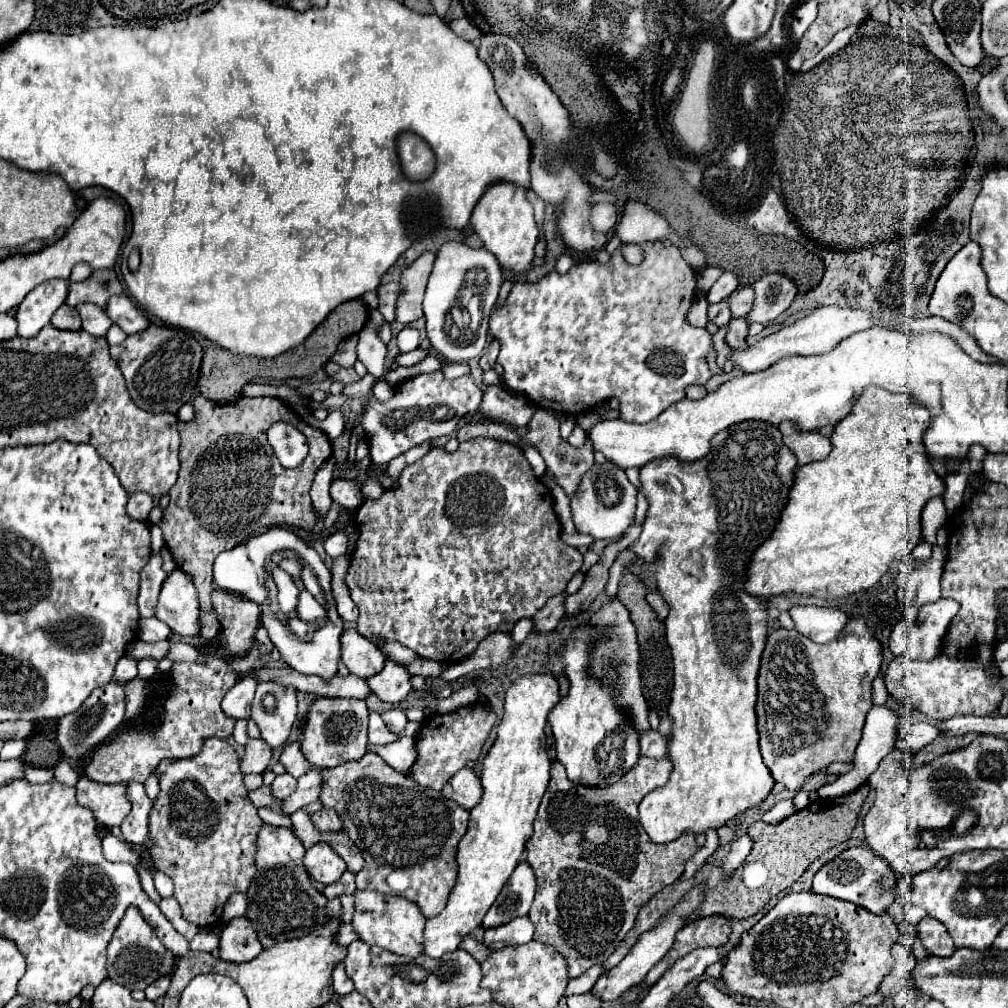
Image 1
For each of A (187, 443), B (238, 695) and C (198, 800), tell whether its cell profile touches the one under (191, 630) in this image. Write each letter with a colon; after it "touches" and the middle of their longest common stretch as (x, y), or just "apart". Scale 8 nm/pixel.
A: touches (197, 594)
B: apart
C: apart

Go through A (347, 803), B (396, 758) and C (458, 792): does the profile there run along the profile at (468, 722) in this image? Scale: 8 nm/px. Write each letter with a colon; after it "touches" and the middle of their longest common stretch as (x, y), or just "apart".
A: touches (421, 785)
B: touches (414, 758)
C: touches (453, 775)

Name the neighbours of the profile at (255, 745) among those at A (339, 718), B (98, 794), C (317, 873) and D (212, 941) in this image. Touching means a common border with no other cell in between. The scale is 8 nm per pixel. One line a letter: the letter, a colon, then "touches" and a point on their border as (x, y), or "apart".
A: apart
B: apart
C: apart
D: apart

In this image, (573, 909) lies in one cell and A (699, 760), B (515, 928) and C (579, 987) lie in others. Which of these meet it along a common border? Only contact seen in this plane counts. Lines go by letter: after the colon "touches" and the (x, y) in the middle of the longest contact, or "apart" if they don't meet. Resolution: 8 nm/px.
A: touches (642, 800)
B: touches (533, 924)
C: touches (586, 970)

